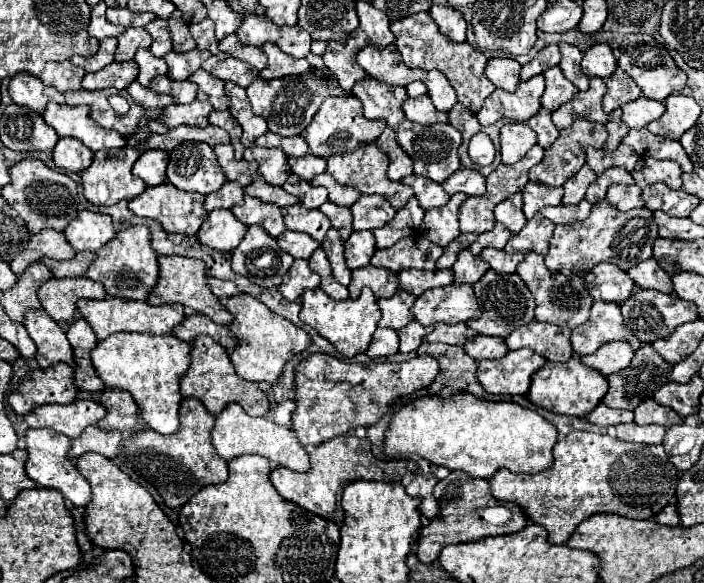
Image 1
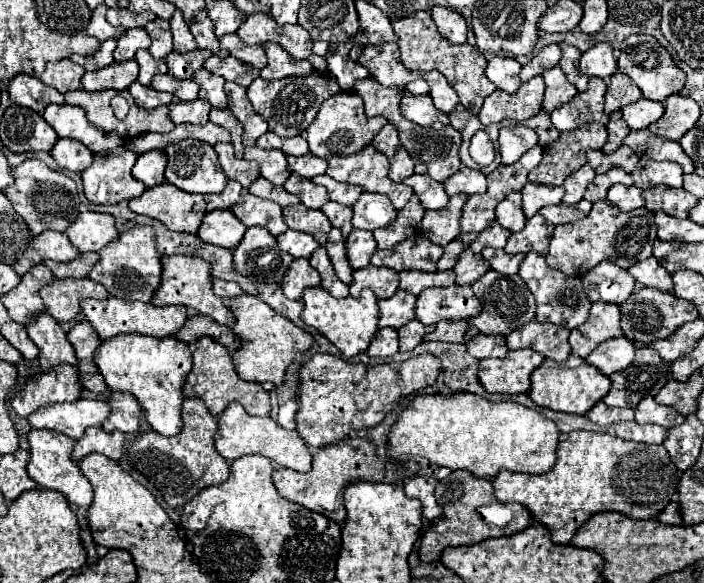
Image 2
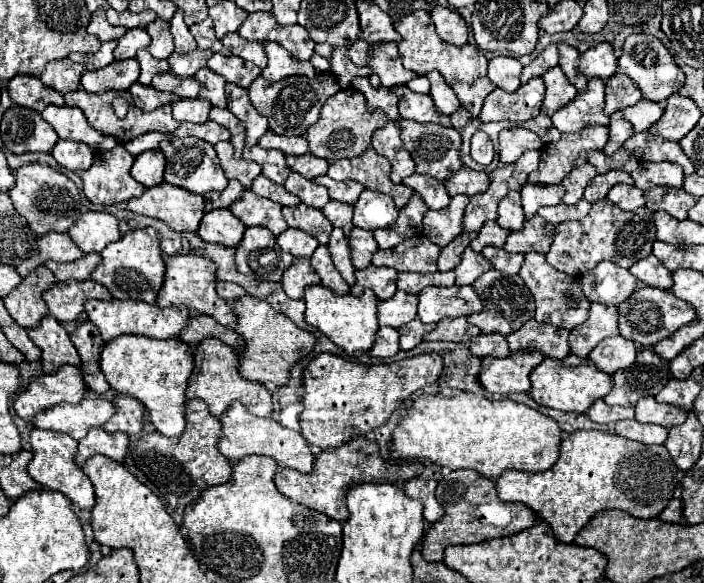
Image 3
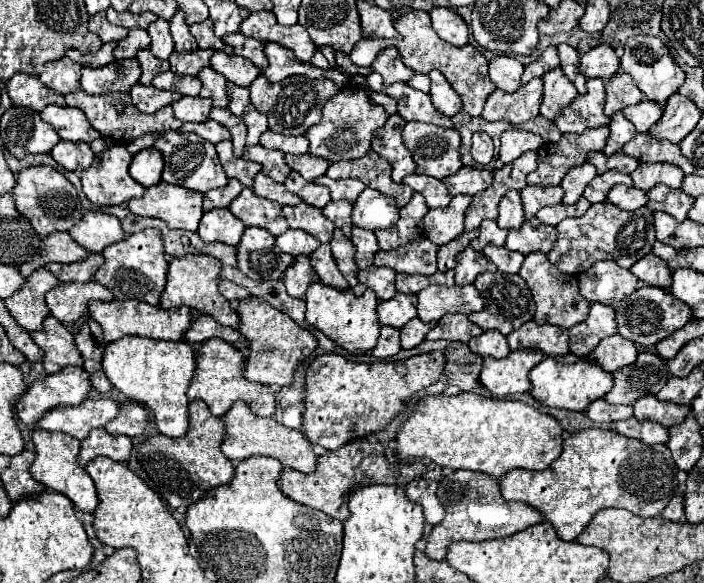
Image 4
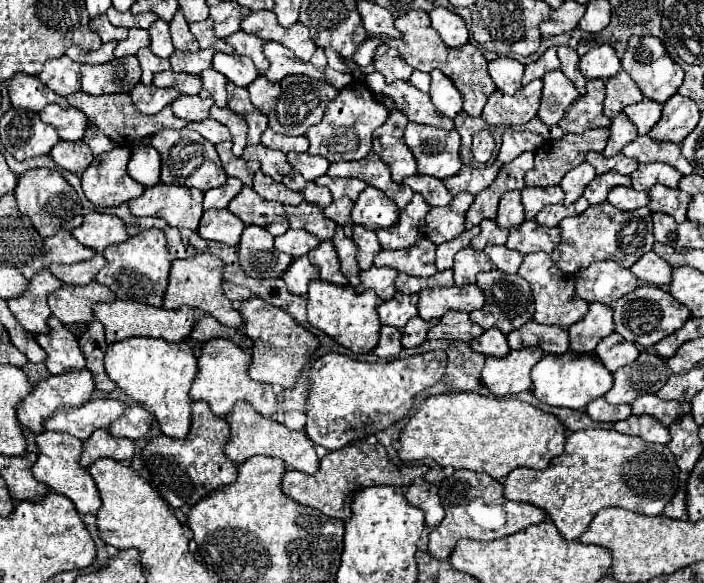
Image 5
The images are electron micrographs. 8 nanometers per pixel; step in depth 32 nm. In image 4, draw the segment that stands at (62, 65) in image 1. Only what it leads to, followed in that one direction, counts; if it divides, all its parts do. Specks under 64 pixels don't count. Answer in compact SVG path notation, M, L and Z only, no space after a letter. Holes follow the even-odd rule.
M60 58L46 64L40 80L58 94L68 94L80 88L80 70L80 64L72 62L70 58Z

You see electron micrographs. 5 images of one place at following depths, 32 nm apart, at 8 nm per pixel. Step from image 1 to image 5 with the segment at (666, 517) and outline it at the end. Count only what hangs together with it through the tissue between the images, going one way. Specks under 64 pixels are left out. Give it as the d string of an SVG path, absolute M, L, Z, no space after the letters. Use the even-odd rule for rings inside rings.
M676 492L676 496L666 504L664 508L664 516L672 518L672 520L684 520L686 518L686 494L684 492Z

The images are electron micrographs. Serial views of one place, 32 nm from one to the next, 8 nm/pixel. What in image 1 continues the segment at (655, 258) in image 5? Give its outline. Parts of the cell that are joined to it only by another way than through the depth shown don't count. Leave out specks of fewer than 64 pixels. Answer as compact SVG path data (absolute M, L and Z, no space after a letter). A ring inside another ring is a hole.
M654 258L636 264L628 270L628 276L636 282L636 286L644 290L660 290L666 294L672 294L672 278L658 266Z

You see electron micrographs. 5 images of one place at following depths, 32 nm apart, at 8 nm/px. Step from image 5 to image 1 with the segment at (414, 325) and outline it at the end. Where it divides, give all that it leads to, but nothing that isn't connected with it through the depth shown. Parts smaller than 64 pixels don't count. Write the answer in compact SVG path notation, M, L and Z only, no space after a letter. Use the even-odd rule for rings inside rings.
M412 320L406 328L402 328L398 332L398 336L400 336L400 352L412 352L412 350L416 350L420 346L424 334L428 334L430 330L432 328L426 328L426 326L418 324L416 320Z

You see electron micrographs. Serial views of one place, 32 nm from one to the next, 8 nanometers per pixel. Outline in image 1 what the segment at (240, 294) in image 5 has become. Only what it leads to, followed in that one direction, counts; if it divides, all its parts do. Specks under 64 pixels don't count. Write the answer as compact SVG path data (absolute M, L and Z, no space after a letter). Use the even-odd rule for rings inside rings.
M208 278L208 286L210 286L212 292L214 292L218 298L222 298L222 300L238 294L238 288L234 286L234 282L224 282L224 280L216 280L216 278Z

